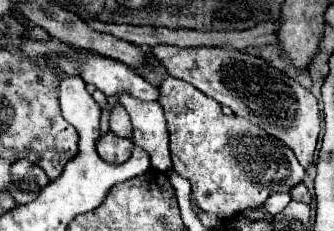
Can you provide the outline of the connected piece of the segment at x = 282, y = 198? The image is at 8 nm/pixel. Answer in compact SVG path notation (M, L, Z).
M275 193L275 195L271 195L267 201L265 201L265 209L271 213L271 215L277 215L277 213L281 213L281 209L285 209L285 205L289 205L289 201L291 201L291 195L289 193Z

